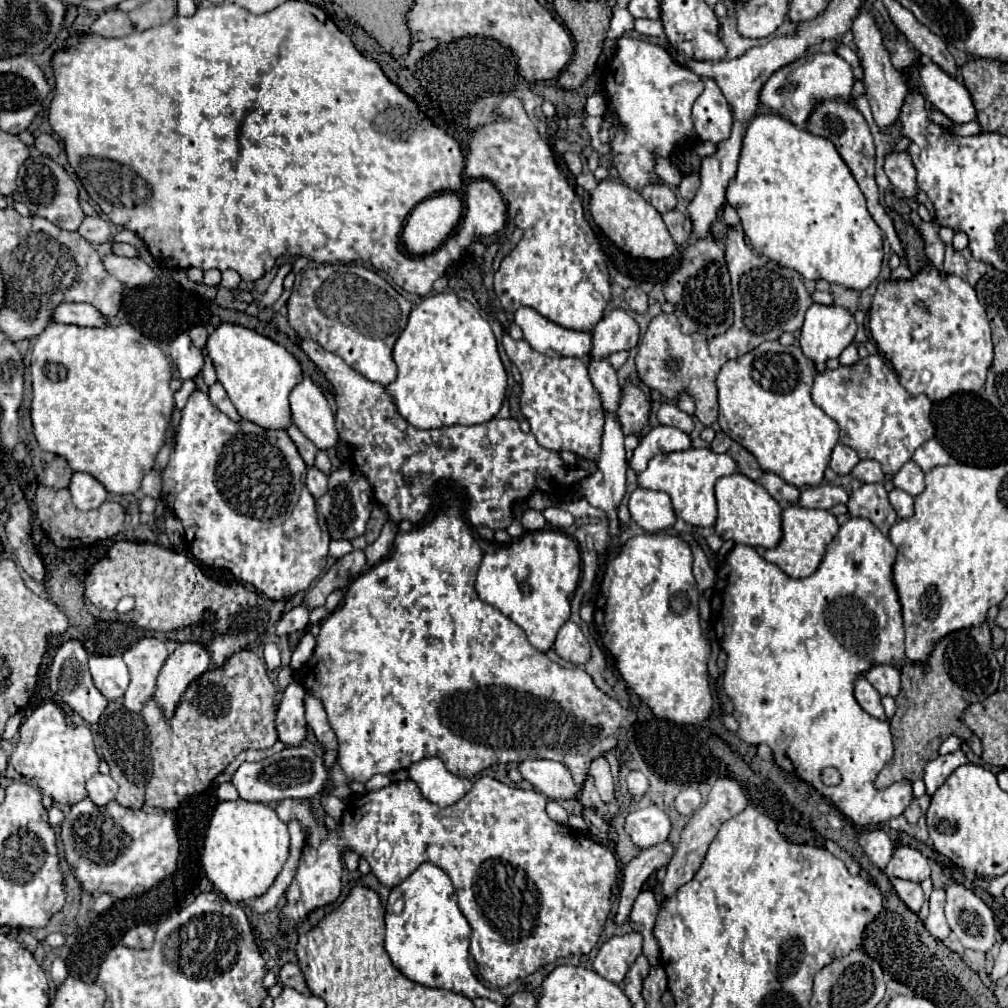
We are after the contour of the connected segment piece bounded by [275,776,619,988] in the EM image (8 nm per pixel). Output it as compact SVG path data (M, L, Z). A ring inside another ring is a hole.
M481 776L461 800L453 806L441 808L423 798L419 786L409 778L391 782L381 790L371 790L361 798L351 800L345 810L345 818L341 820L341 830L331 832L317 824L307 802L281 800L275 808L279 818L285 822L297 818L303 830L309 828L307 844L315 846L319 854L315 864L299 864L291 888L287 890L287 902L281 912L281 930L291 930L317 906L337 900L341 892L341 854L345 848L351 848L359 856L367 858L373 874L377 874L377 880L387 888L401 884L421 866L421 862L431 862L443 868L455 886L459 908L473 928L469 952L477 962L479 974L497 988L505 988L517 978L527 978L535 970L557 962L559 958L589 954L603 932L607 916L611 914L611 888L619 876L619 864L609 848L593 842L589 836L571 826L553 822L545 812L545 802L547 798L537 790L511 788L491 776ZM379 840L389 840L393 846L393 854L387 862L375 862L373 858L373 850Z

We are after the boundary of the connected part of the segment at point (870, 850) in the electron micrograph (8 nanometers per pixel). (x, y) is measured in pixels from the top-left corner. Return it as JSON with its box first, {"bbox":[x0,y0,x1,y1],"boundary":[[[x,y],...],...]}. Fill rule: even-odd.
{"bbox":[865,830,893,870],"boundary":[[[873,830],[873,832],[867,832],[867,844],[865,844],[865,854],[869,856],[869,860],[879,866],[881,870],[885,870],[887,862],[891,860],[891,854],[893,854],[893,844],[889,840],[889,836],[883,832],[883,830]]]}

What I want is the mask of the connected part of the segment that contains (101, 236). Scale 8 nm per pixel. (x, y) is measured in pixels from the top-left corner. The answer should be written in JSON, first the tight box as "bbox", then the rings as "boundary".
{"bbox":[79,216,111,244],"boundary":[[[87,216],[79,228],[79,234],[91,244],[105,244],[111,240],[111,226],[101,216]]]}

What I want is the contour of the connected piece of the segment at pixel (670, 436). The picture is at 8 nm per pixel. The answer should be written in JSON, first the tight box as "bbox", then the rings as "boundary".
{"bbox":[629,426,691,474],"boundary":[[[657,426],[639,440],[639,446],[633,450],[633,456],[629,460],[629,468],[639,474],[647,468],[647,462],[655,454],[677,452],[677,450],[687,450],[687,448],[691,448],[691,440],[685,432],[671,426]]]}

